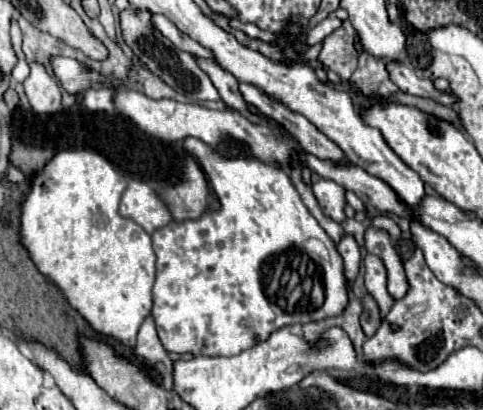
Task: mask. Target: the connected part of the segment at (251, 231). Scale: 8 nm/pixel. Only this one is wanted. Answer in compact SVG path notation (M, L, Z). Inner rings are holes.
M185 137L183 149L187 155L199 161L221 207L217 211L205 211L199 219L171 221L171 225L151 233L157 255L157 279L153 285L151 315L155 319L163 347L177 355L237 355L243 349L251 349L259 341L265 341L273 331L285 325L303 325L339 315L349 299L343 275L343 259L337 253L335 243L303 205L289 173L247 155L223 155L195 137ZM313 239L319 241L325 251L311 251L309 241ZM317 291L321 293L321 301L315 297Z

